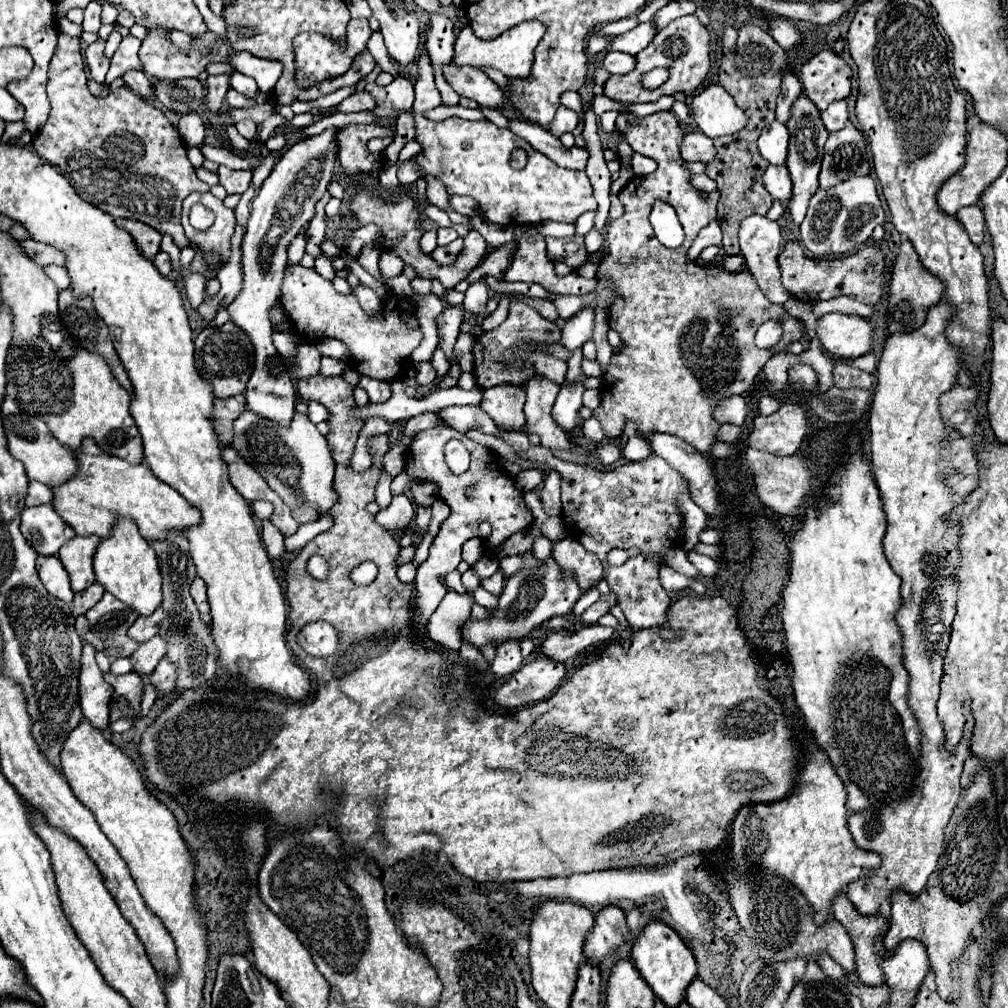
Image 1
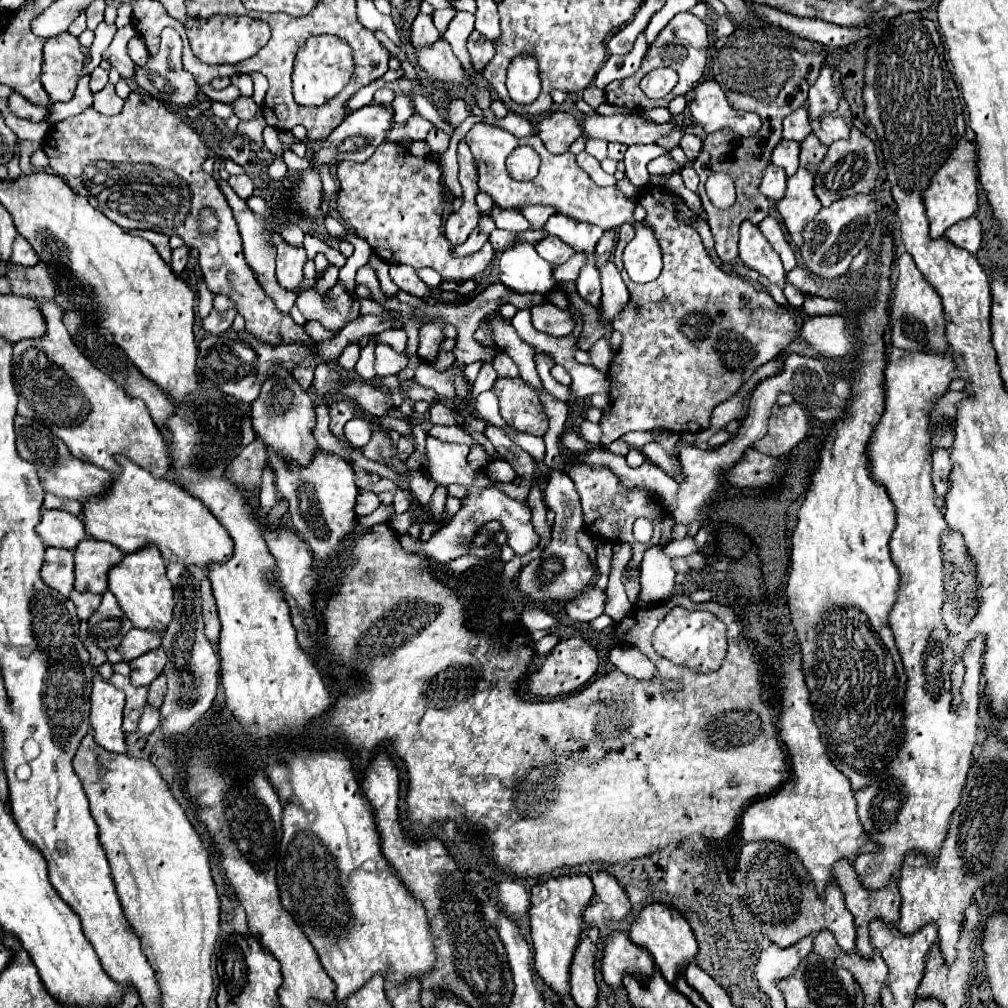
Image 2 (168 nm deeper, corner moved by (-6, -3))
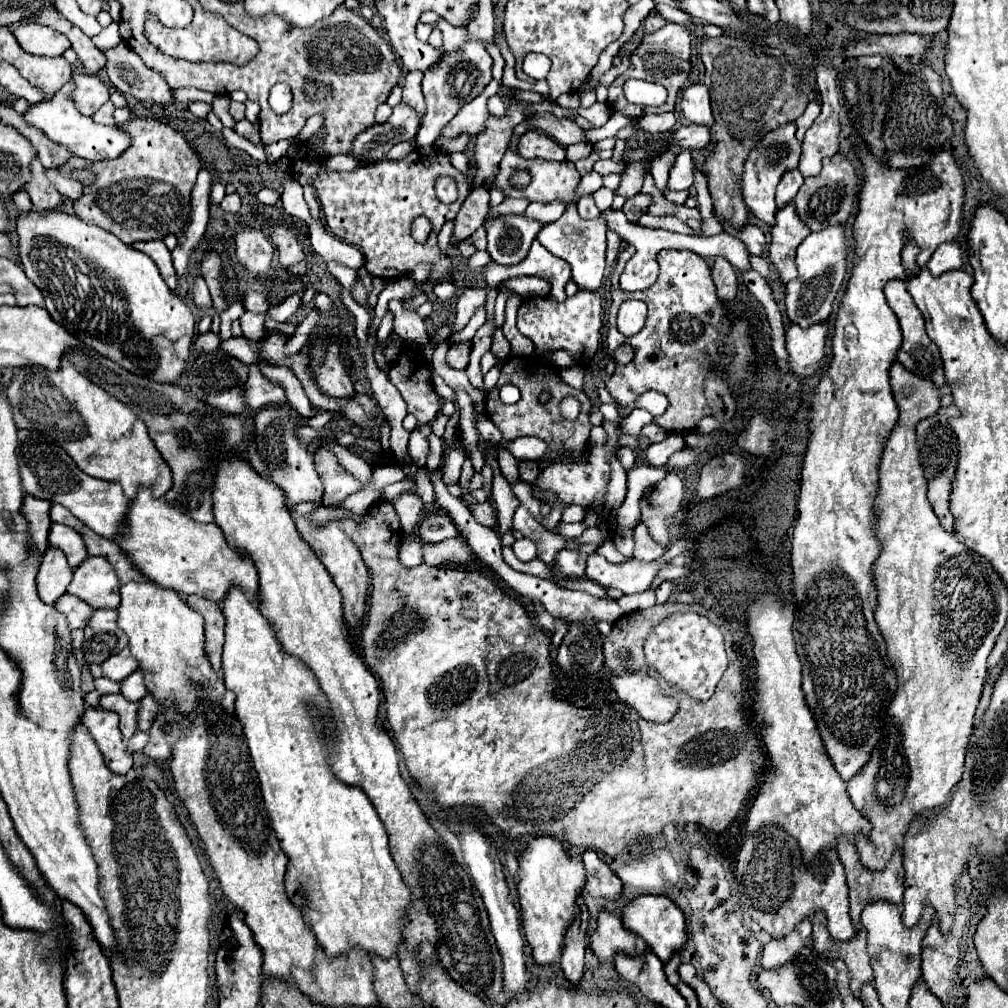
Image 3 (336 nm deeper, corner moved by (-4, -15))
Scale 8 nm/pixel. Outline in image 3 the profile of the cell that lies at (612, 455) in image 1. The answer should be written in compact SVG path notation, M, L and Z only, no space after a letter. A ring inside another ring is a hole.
M618 448L616 456L618 456L620 464L622 464L626 470L628 470L628 468L632 468L632 466L634 466L634 462L636 462L636 454L634 454L634 450L632 450L632 448Z

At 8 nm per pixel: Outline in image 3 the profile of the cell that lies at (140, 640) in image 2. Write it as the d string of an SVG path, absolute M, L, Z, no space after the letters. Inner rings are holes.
M124 648L122 652L118 652L116 656L110 656L104 664L102 664L102 672L104 676L120 682L126 676L130 676L134 670L138 670L138 662L136 658L130 654L128 648Z

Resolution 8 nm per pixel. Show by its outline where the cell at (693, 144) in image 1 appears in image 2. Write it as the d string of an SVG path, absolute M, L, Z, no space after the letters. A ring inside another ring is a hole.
M684 134L678 146L684 150L684 154L688 156L688 160L694 162L698 158L700 150L702 150L702 140L698 136L694 136L694 134Z

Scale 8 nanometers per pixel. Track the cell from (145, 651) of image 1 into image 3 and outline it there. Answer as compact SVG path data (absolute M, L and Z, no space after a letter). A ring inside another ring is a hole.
M144 670L132 672L128 678L124 678L120 682L120 686L122 686L120 692L122 692L124 698L128 698L132 702L140 702L148 692L148 688L146 688L146 672Z

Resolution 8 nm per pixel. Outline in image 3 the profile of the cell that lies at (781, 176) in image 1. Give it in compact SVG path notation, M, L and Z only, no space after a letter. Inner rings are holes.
M786 124L780 126L778 130L768 132L768 136L764 136L764 140L752 150L752 154L746 160L744 166L744 176L742 176L742 194L744 194L744 202L750 208L750 224L756 224L762 230L770 230L770 226L774 224L774 216L776 216L776 186L780 182L780 176L786 170L792 170L798 166L800 162L800 154L802 154L802 142L796 140L796 126L794 124Z

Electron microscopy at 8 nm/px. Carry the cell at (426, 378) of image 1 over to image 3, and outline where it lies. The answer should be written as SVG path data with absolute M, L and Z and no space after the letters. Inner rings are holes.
M470 342L450 346L446 354L446 364L454 370L464 370L468 366L468 352L470 352Z

